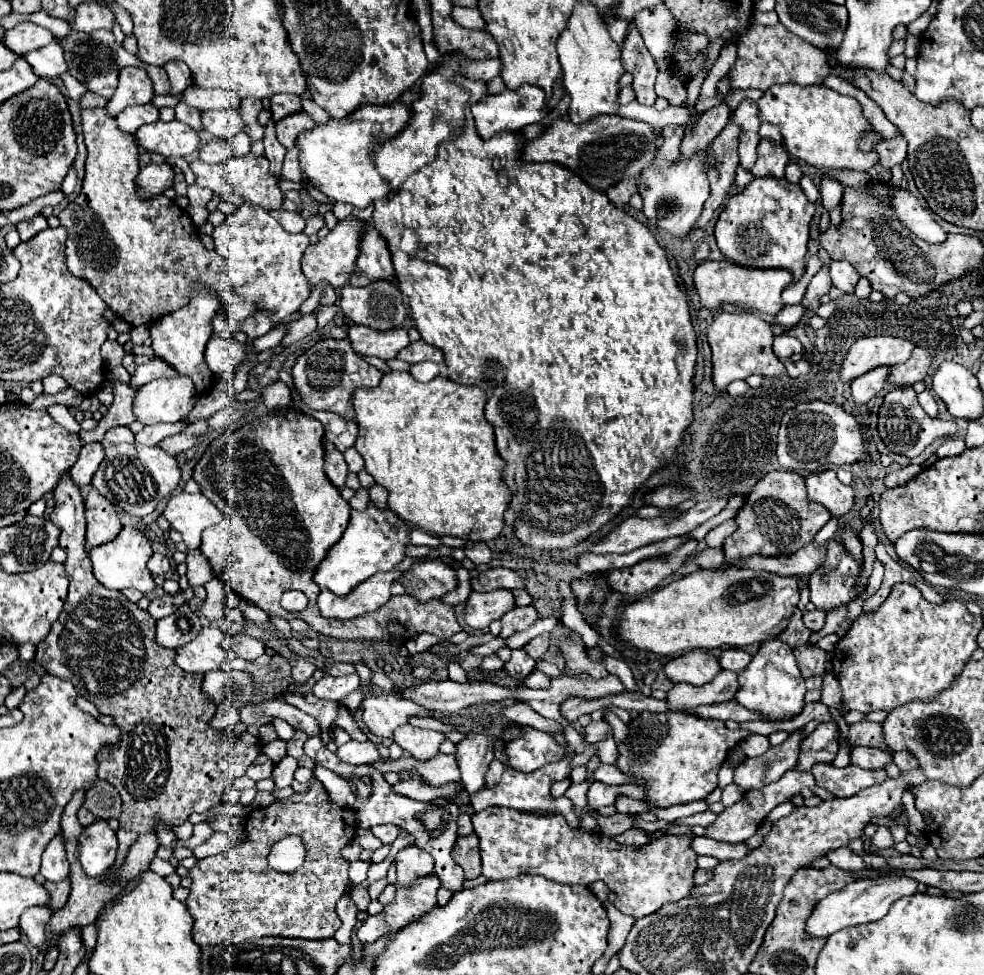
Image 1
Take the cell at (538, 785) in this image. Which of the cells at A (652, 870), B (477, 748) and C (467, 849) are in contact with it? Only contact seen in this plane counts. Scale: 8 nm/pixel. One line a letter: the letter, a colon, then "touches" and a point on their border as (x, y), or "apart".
A: touches (531, 811)
B: touches (478, 791)
C: apart

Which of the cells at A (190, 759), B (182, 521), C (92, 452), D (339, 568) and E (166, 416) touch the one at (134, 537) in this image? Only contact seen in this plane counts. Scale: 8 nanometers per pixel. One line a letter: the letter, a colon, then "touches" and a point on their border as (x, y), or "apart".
A: touches (96, 577)
B: apart
C: apart
D: apart
E: apart

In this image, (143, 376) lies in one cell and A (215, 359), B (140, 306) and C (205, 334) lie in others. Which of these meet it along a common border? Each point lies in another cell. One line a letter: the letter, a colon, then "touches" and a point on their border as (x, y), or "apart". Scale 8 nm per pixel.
A: apart
B: apart
C: touches (169, 363)

